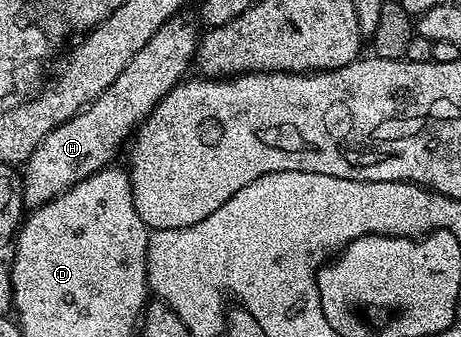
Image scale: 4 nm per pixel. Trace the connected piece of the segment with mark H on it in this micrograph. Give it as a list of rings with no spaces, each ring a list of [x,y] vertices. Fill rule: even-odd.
[[[185,16],[168,18],[159,32],[155,32],[155,36],[151,36],[151,40],[135,52],[135,56],[131,56],[131,64],[119,72],[115,84],[111,84],[103,96],[90,102],[71,120],[55,127],[41,141],[39,148],[35,148],[23,166],[25,206],[42,206],[81,180],[87,180],[87,176],[106,169],[112,163],[109,161],[120,152],[121,145],[134,137],[135,131],[157,107],[159,100],[163,100],[163,96],[167,96],[167,92],[171,92],[190,73],[189,66],[191,70],[197,57],[198,41],[199,30]]]

